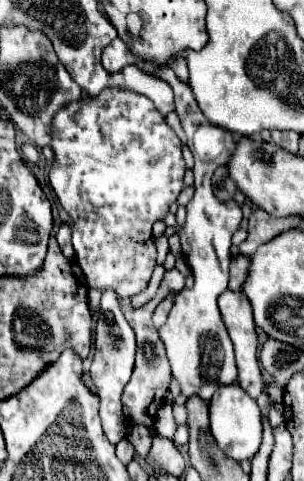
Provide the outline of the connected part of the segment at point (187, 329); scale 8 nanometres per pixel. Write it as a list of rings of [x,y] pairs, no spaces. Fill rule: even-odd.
[[[230,134],[224,152],[214,160],[200,160],[194,162],[194,176],[196,176],[196,192],[194,198],[186,204],[188,216],[184,226],[176,228],[176,234],[182,242],[182,252],[194,276],[194,286],[190,290],[182,290],[178,300],[174,302],[166,324],[160,328],[160,338],[166,346],[166,354],[172,366],[172,376],[178,380],[184,396],[200,396],[202,400],[210,400],[210,394],[216,392],[218,384],[232,384],[236,382],[236,362],[234,362],[234,348],[232,340],[226,332],[226,326],[220,318],[218,310],[218,296],[228,288],[228,270],[232,264],[232,236],[240,226],[242,210],[236,202],[222,204],[212,192],[210,178],[218,166],[224,166],[232,152],[234,140]]]

